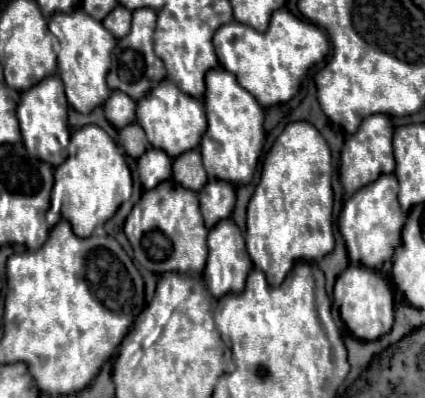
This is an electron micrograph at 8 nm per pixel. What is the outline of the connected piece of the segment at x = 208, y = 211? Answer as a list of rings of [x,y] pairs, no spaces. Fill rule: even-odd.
[[[210,180],[204,190],[198,192],[200,196],[200,210],[204,216],[204,224],[210,230],[216,226],[220,220],[230,218],[234,210],[234,186],[230,182],[220,182],[220,180]]]

